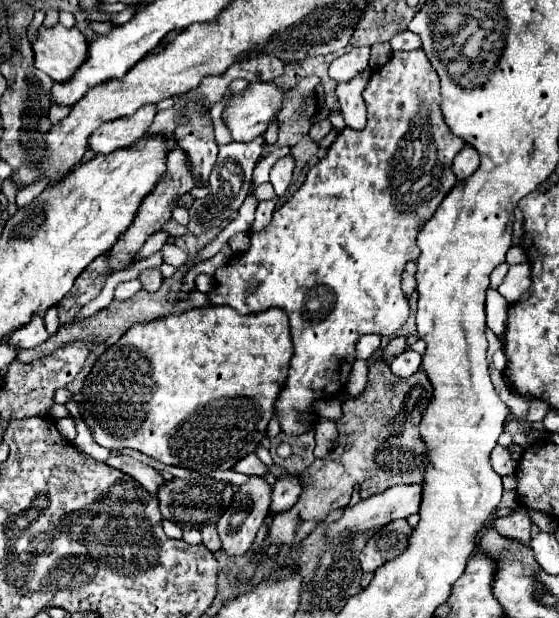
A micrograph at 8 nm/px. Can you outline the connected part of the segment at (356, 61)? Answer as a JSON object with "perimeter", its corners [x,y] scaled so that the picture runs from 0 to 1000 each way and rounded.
{"perimeter":[[[635,74],[628,84],[599,94],[589,107],[589,123],[603,133],[628,129],[639,117],[653,113],[660,100],[660,74]]]}

